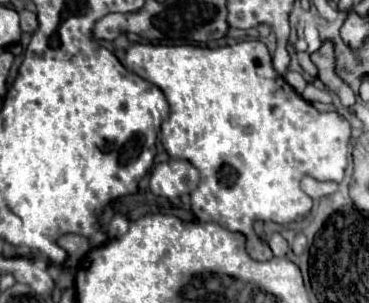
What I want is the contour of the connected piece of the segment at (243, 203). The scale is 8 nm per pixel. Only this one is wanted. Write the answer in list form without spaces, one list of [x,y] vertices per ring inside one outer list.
[[[244,41],[216,48],[197,44],[132,43],[126,51],[126,69],[154,83],[170,103],[170,117],[160,129],[162,145],[172,159],[186,159],[200,171],[200,185],[190,195],[194,215],[200,221],[220,223],[230,231],[242,229],[252,259],[266,261],[272,257],[272,249],[254,233],[254,221],[288,225],[312,209],[312,199],[300,189],[300,179],[304,175],[342,181],[348,163],[350,123],[334,111],[318,113],[278,77],[262,41]]]

